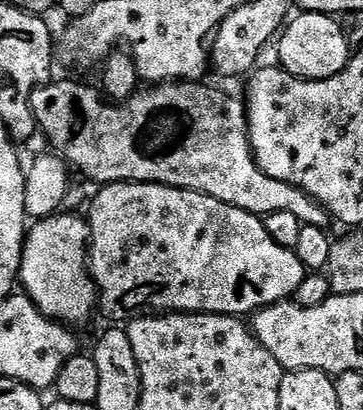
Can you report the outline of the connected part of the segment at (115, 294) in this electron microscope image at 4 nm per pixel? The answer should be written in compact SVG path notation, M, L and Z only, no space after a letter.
M117 181L115 185L104 185L97 191L99 193L95 195L94 202L90 205L90 213L88 212L90 275L94 278L94 286L98 289L98 300L101 308L106 308L107 315L118 320L115 322L125 322L127 319L133 319L145 314L147 311L154 315L160 313L250 315L266 305L275 305L293 298L294 292L300 287L300 283L304 283L304 279L308 276L304 263L300 263L300 259L295 255L293 249L280 247L280 243L276 243L276 239L272 239L272 235L268 235L265 220L257 217L254 213L244 211L240 207L232 207L228 203L220 203L220 199L212 199L203 193L193 193L187 189L174 189L170 185L152 185L136 181Z

